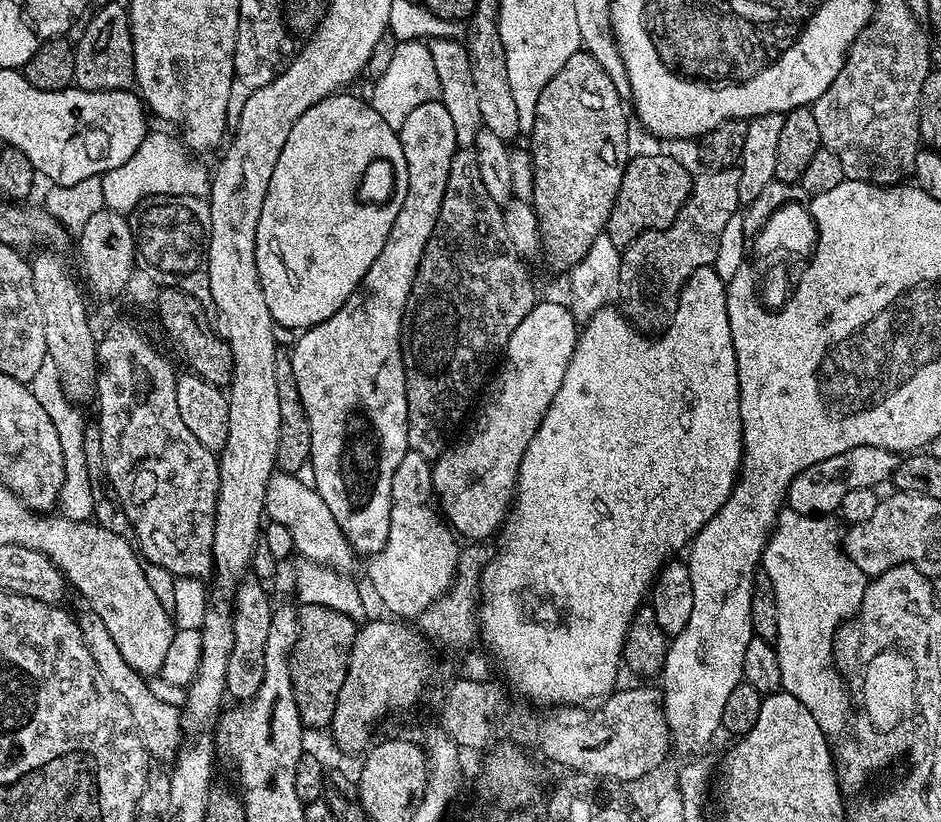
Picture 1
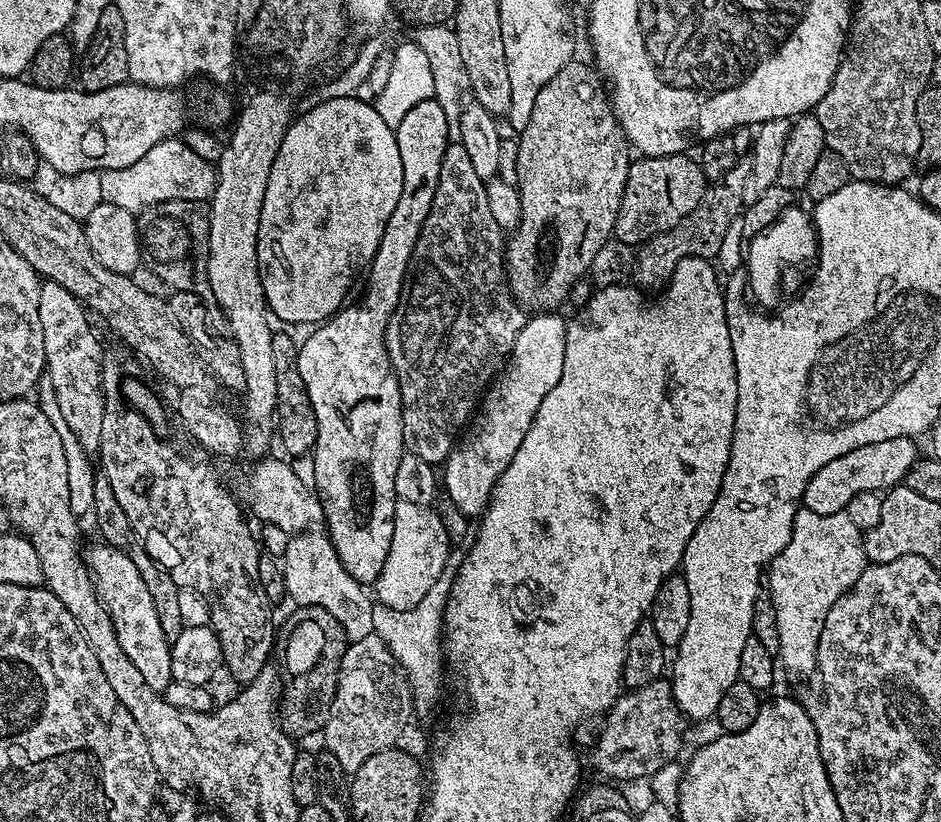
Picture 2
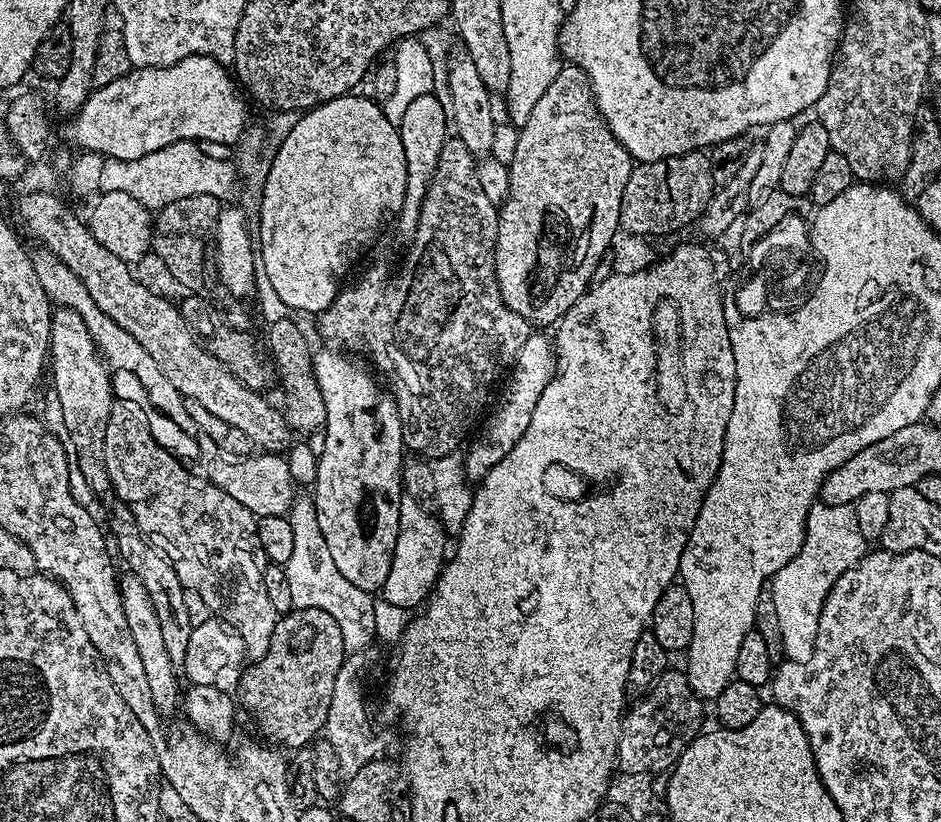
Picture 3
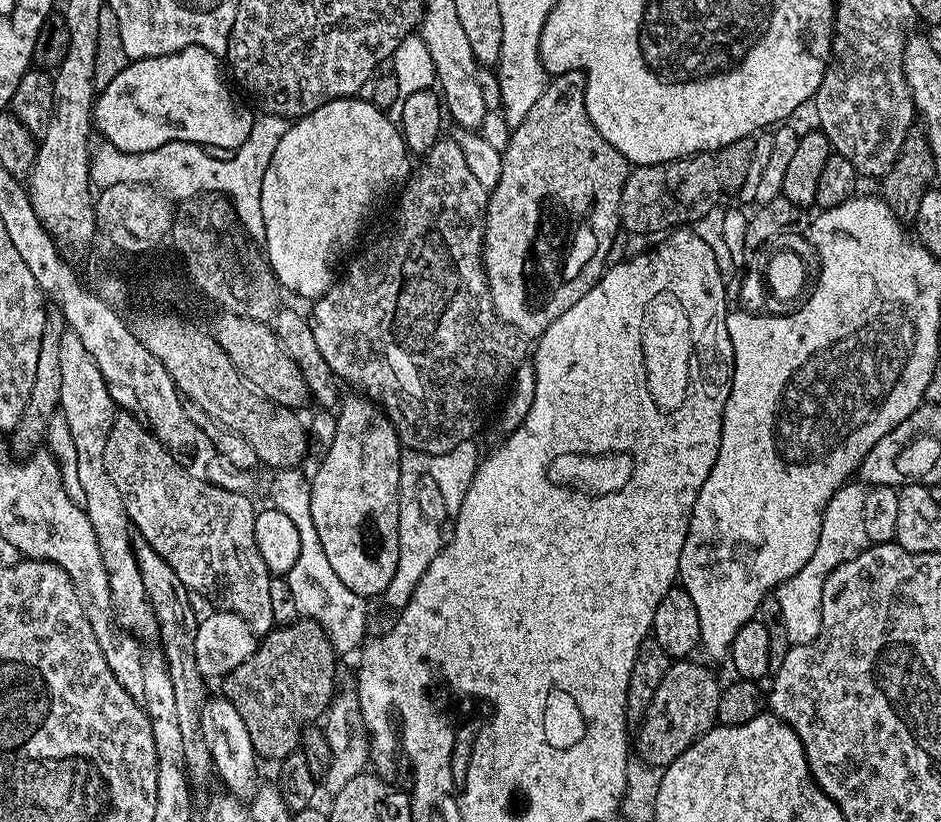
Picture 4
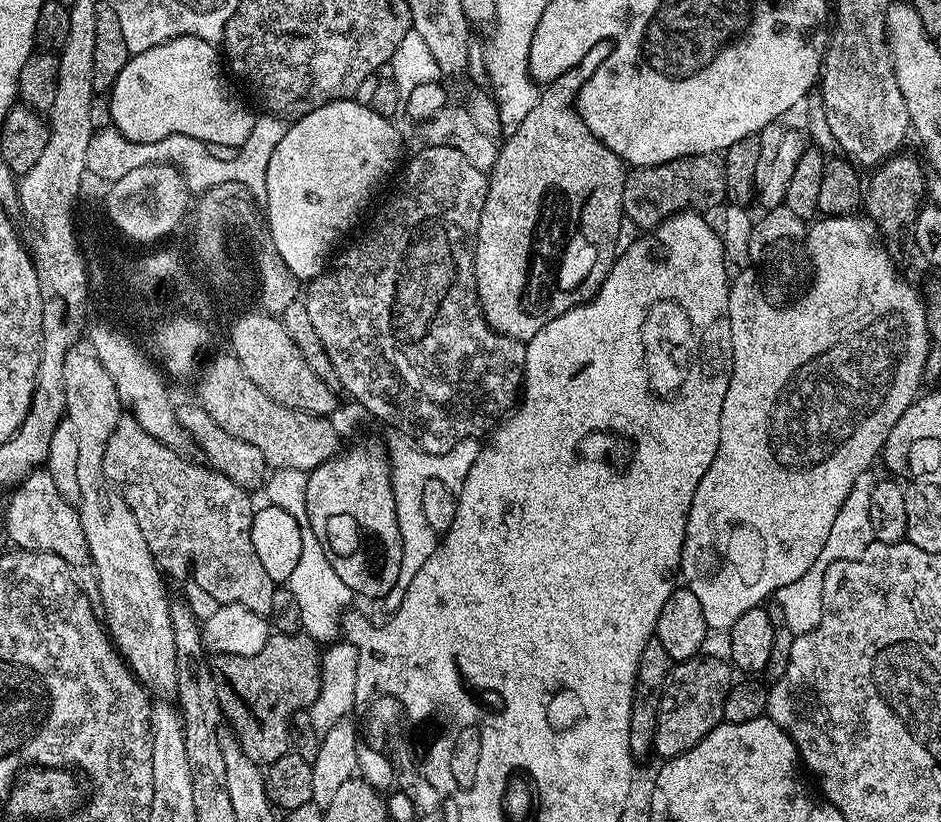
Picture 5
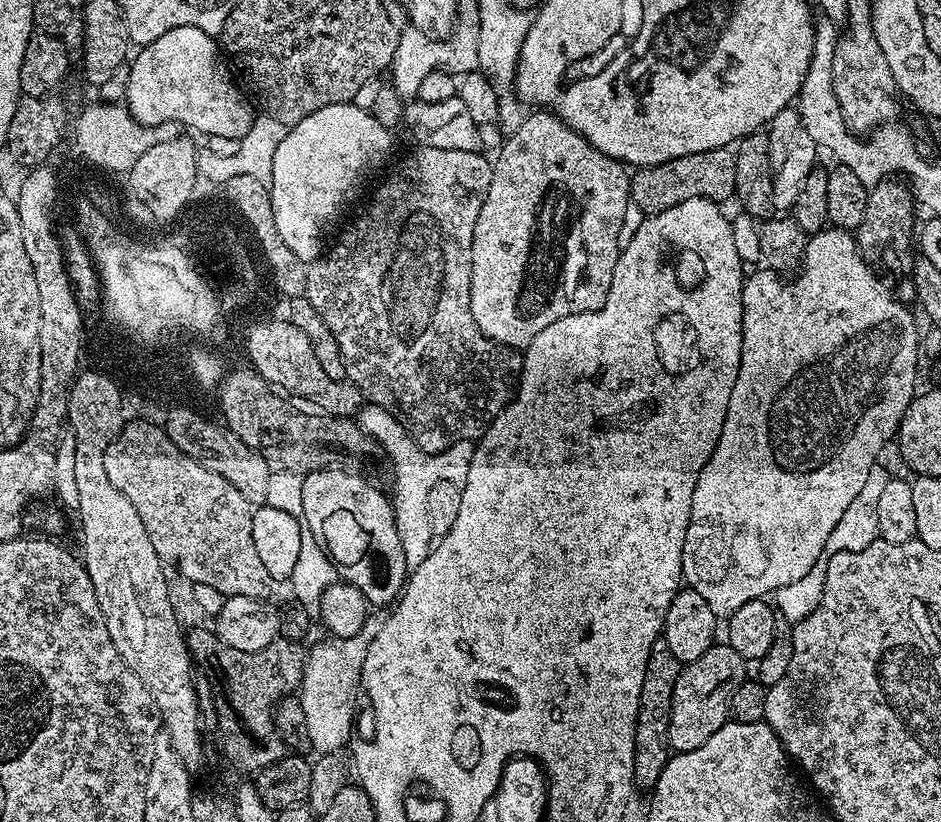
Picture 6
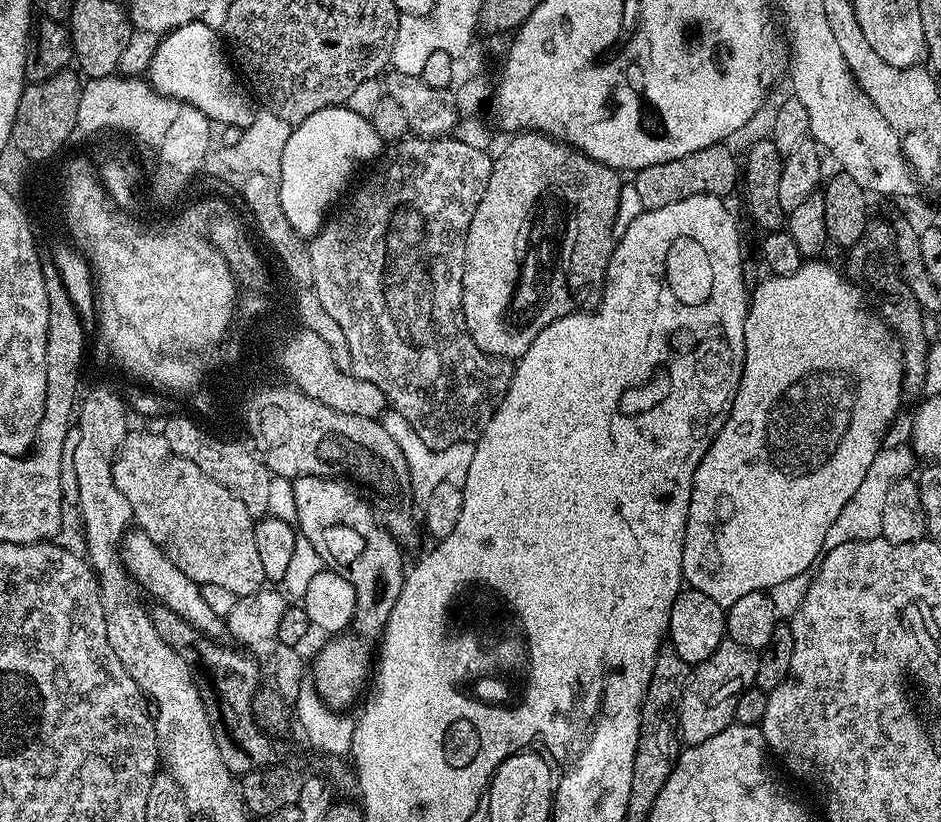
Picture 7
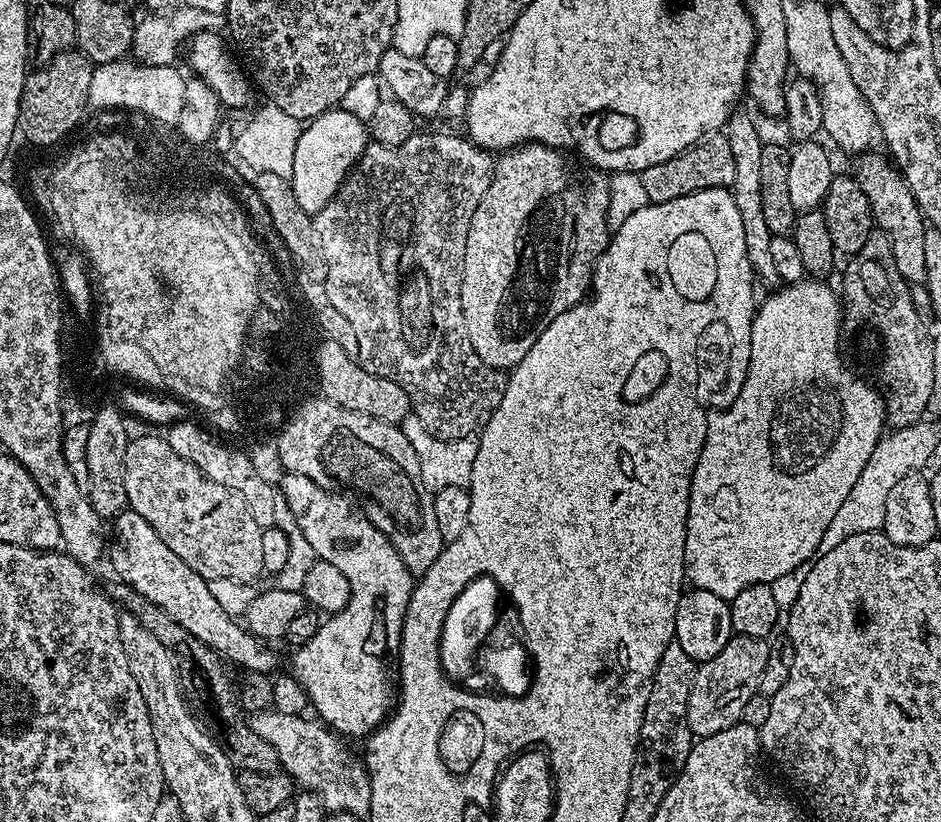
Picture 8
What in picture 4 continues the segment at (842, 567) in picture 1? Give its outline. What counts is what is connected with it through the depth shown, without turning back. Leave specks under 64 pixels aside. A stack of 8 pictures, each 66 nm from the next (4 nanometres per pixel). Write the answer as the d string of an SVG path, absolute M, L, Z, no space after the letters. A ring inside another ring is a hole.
M863 483L843 484L830 498L822 518L822 530L818 534L818 546L814 546L814 555L798 574L786 578L775 589L778 606L782 606L782 622L786 622L786 634L789 645L812 644L822 630L822 586L828 575L842 562L850 562L862 554L870 542L866 538L866 525L862 518L862 502L866 488Z

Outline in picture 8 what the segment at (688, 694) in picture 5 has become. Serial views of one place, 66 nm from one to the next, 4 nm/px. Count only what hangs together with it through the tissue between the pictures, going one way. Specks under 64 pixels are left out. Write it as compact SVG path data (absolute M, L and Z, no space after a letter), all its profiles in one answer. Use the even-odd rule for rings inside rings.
M733 635L714 658L703 661L694 674L686 718L693 737L718 734L730 726L741 723L740 715L749 698L760 691L762 669L766 667L769 641L764 638Z

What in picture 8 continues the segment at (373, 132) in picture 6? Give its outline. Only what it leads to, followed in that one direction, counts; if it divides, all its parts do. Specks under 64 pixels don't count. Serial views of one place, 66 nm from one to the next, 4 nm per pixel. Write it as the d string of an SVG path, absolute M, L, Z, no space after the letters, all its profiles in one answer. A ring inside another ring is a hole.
M329 110L309 119L296 138L290 183L294 198L298 198L298 206L309 214L322 211L333 200L340 183L356 167L356 161L370 143L365 121L361 117L359 120L352 112L335 111Z

